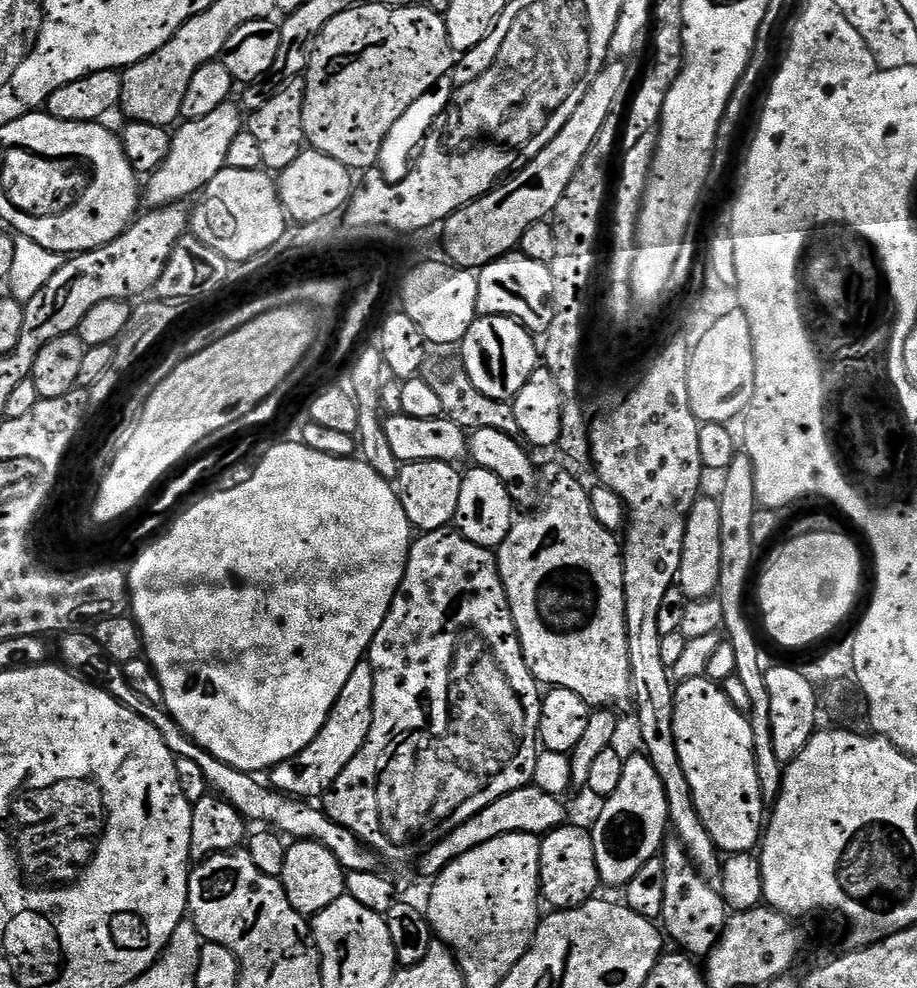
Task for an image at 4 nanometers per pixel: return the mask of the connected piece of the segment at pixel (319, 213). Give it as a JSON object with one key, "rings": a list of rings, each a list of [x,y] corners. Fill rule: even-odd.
{"rings":[[[315,150],[298,154],[298,158],[278,174],[280,201],[289,221],[302,225],[335,217],[335,212],[343,213],[354,191],[352,176],[353,169],[342,166],[342,162],[338,162],[338,158],[330,158],[330,154]]]}

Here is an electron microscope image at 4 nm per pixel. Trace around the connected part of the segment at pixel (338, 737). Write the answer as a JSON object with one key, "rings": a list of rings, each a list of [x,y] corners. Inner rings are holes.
{"rings":[[[365,658],[354,666],[354,674],[350,674],[346,686],[342,686],[342,694],[338,694],[314,742],[310,742],[310,746],[294,758],[270,769],[271,787],[286,796],[309,802],[323,797],[334,786],[338,774],[342,774],[342,770],[346,770],[346,766],[350,766],[357,756],[358,750],[362,750],[370,734],[370,722],[374,722],[374,670],[372,663]]]}

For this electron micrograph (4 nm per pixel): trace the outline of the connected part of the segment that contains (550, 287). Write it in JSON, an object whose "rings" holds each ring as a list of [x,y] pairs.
{"rings":[[[513,250],[506,256],[499,256],[494,262],[490,262],[485,268],[479,269],[476,277],[478,282],[478,306],[477,313],[482,316],[508,316],[511,320],[518,320],[529,332],[544,334],[554,318],[554,281],[549,265],[542,262],[534,262],[534,258],[526,258],[523,252]]]}

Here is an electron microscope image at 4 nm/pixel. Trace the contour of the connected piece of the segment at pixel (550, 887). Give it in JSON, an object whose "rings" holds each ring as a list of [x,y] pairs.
{"rings":[[[572,822],[565,823],[547,833],[540,841],[540,894],[545,901],[552,903],[553,909],[577,908],[597,895],[596,888],[601,887],[598,874],[598,862],[594,860],[594,842],[587,827],[575,828]]]}

